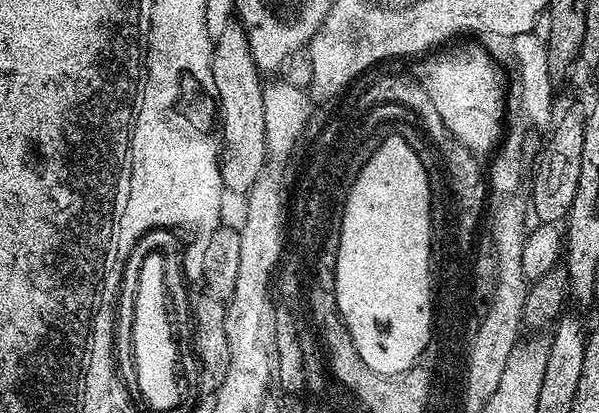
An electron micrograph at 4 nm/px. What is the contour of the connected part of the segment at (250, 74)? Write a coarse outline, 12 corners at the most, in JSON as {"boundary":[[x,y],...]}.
{"boundary":[[240,23],[220,26],[208,80],[221,184],[265,172],[263,74]]}

